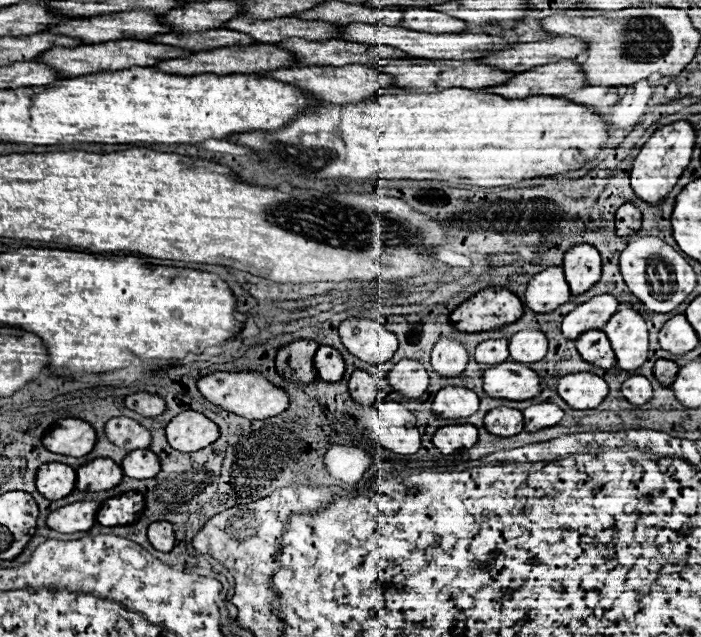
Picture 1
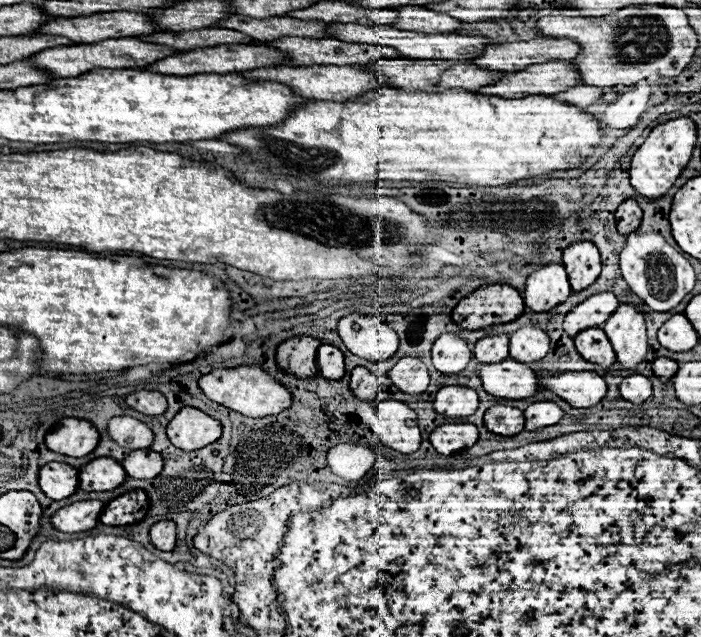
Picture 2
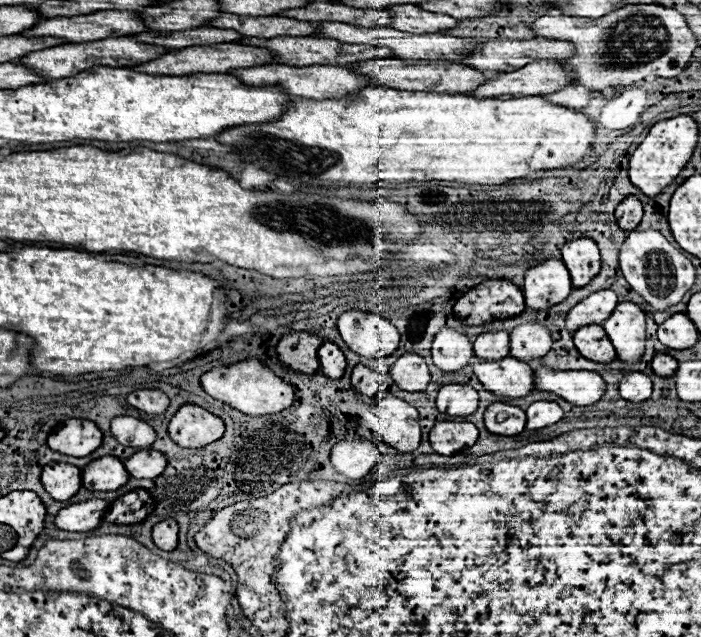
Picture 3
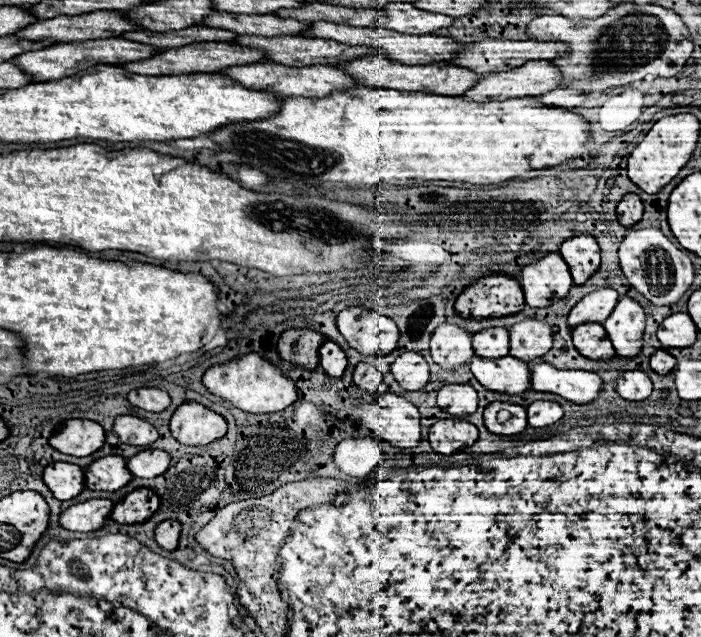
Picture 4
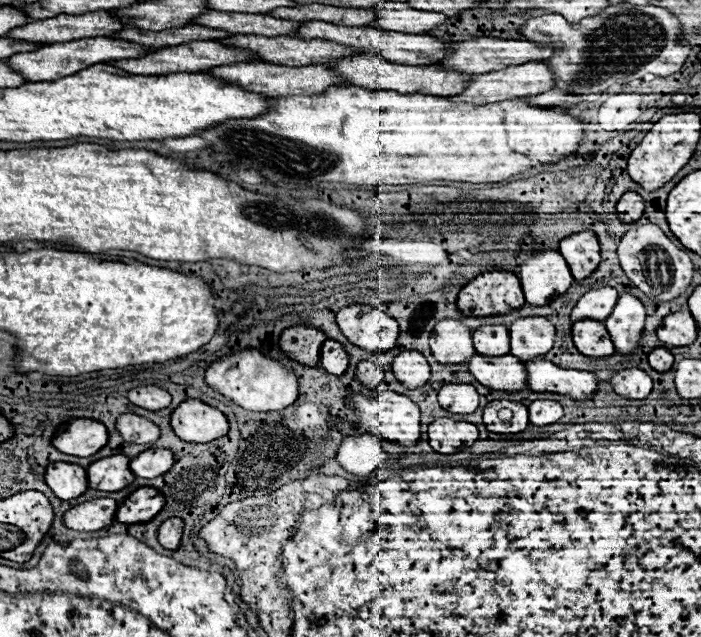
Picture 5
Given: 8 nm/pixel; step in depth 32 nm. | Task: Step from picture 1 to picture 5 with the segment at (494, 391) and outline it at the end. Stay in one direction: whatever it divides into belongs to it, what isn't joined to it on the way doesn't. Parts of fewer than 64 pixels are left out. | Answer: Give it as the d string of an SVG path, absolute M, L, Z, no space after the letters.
M472 354L466 364L468 370L474 374L474 378L488 388L506 390L506 392L516 392L526 388L524 366L512 354L506 356Z

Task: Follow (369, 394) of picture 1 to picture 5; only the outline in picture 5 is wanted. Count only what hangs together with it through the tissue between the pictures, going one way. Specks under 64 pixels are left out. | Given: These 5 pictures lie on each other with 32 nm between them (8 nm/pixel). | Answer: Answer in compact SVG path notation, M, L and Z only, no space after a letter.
M364 360L364 362L358 364L358 374L356 374L356 378L358 378L366 388L372 390L372 388L376 388L376 386L384 380L384 372L378 368L378 364Z

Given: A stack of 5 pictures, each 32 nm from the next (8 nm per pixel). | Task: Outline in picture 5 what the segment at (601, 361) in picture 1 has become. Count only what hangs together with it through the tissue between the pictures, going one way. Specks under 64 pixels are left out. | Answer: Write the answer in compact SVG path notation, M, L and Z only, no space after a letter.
M578 320L572 324L572 338L576 348L584 356L612 356L614 346L608 336L604 322L600 320Z

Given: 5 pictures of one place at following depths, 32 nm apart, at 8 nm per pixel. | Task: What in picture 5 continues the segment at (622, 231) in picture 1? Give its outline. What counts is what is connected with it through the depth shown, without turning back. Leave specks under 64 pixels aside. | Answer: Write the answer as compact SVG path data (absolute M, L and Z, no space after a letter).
M624 192L622 198L618 200L616 212L622 222L634 222L642 216L644 212L644 200L638 192Z

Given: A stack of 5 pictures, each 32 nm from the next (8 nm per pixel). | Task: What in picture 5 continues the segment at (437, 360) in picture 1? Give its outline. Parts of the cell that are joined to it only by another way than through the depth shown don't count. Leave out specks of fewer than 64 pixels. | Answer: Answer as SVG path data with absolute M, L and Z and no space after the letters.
M444 318L430 334L430 350L432 356L444 364L462 364L474 352L472 332L466 324Z

